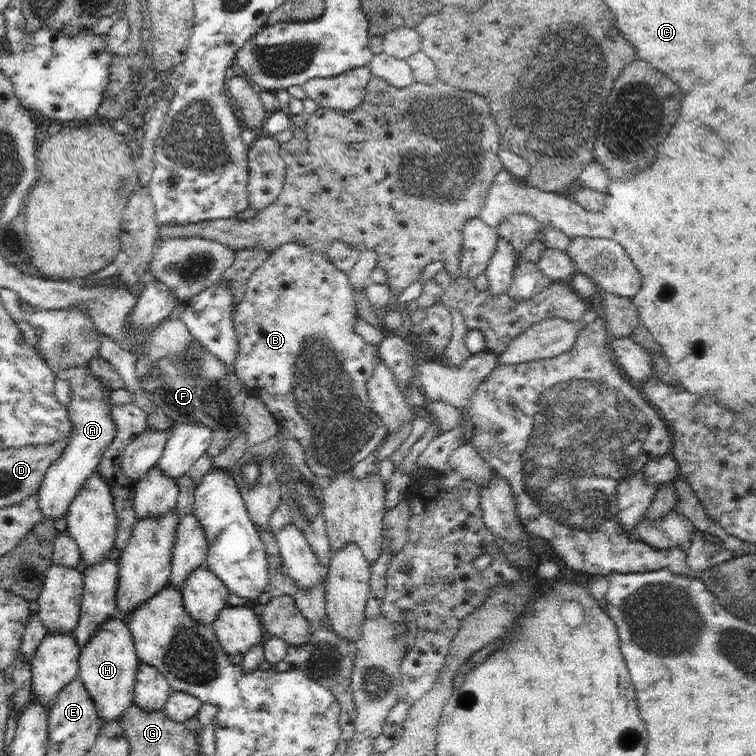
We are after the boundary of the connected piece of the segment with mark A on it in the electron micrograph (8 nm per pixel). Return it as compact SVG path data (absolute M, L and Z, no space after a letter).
M88 365L68 367L61 376L70 382L71 400L67 414L72 431L64 451L52 462L38 491L38 505L44 517L55 520L57 516L66 516L72 499L80 493L82 485L99 468L102 456L117 436L119 429L111 416L111 388L102 383Z

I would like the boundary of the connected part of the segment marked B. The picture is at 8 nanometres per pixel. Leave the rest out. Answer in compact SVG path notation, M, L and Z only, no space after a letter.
M284 243L279 249L269 257L252 273L246 283L244 296L240 302L236 303L236 313L232 314L232 320L238 340L238 355L236 355L236 367L232 372L244 382L244 387L249 395L260 398L265 402L267 410L273 414L275 420L279 422L282 429L290 432L302 445L305 453L305 460L312 473L318 478L321 476L334 477L352 471L352 468L360 461L364 460L385 438L385 425L377 418L373 412L369 395L367 394L368 379L374 373L374 367L378 365L379 350L372 346L355 331L356 320L358 320L358 310L356 310L355 292L352 290L352 283L348 273L338 269L326 254L314 253L308 249L304 243Z

